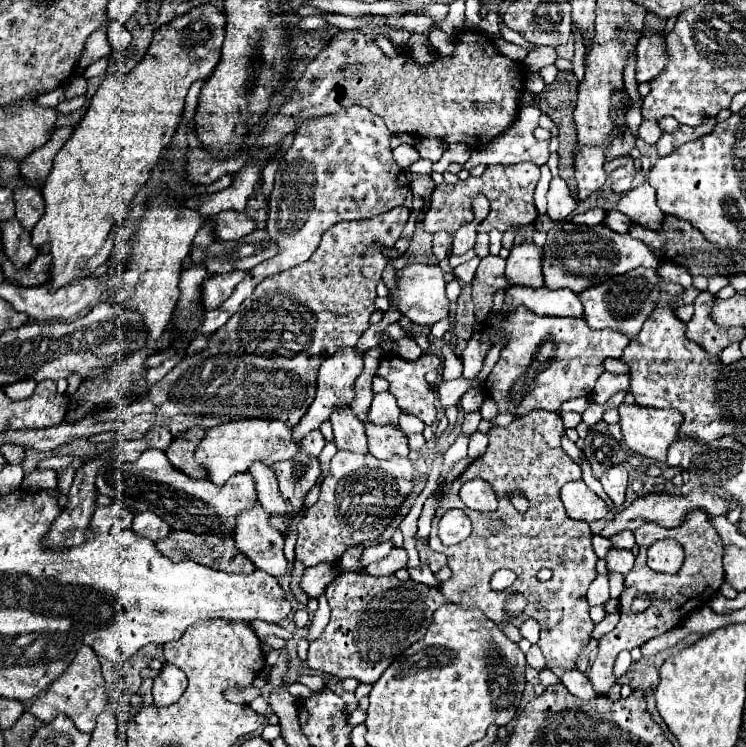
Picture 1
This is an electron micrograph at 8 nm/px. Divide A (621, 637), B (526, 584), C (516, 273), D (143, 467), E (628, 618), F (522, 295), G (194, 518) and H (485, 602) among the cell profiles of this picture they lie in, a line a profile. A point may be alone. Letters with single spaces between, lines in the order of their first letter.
A E
B H
C
D G
F

